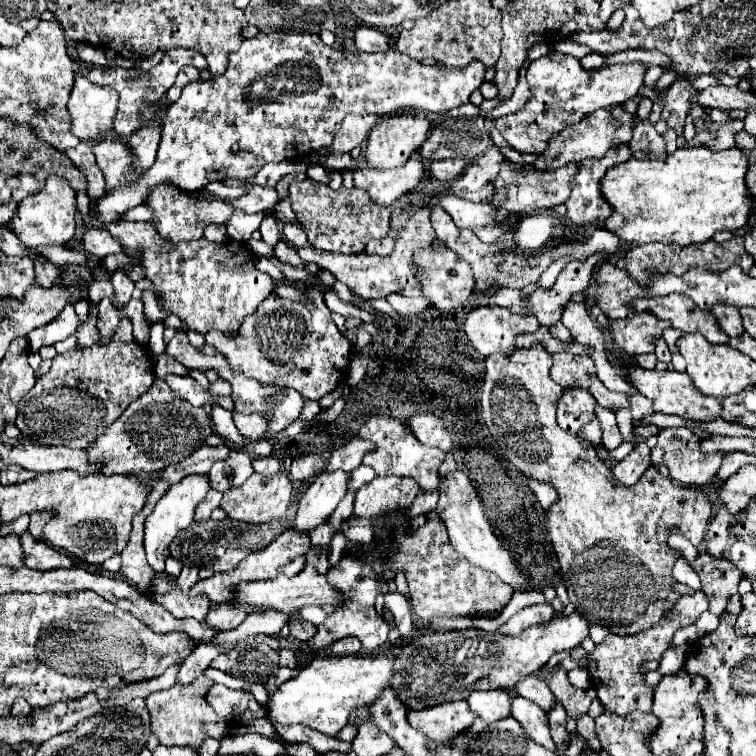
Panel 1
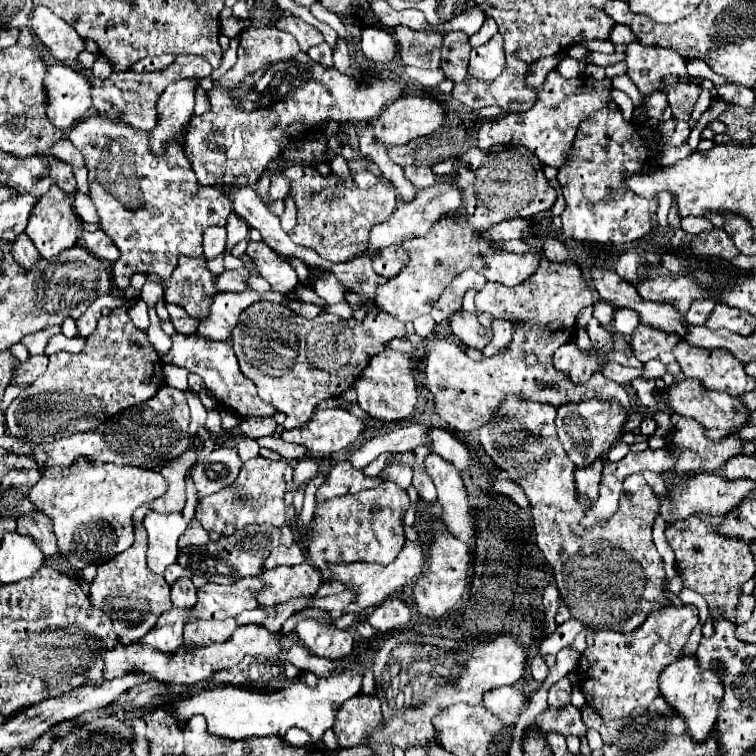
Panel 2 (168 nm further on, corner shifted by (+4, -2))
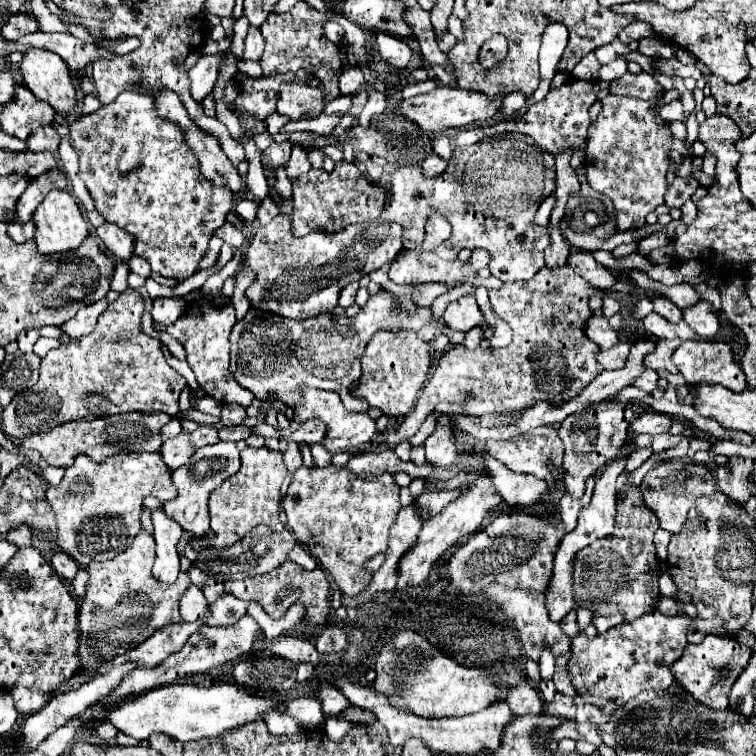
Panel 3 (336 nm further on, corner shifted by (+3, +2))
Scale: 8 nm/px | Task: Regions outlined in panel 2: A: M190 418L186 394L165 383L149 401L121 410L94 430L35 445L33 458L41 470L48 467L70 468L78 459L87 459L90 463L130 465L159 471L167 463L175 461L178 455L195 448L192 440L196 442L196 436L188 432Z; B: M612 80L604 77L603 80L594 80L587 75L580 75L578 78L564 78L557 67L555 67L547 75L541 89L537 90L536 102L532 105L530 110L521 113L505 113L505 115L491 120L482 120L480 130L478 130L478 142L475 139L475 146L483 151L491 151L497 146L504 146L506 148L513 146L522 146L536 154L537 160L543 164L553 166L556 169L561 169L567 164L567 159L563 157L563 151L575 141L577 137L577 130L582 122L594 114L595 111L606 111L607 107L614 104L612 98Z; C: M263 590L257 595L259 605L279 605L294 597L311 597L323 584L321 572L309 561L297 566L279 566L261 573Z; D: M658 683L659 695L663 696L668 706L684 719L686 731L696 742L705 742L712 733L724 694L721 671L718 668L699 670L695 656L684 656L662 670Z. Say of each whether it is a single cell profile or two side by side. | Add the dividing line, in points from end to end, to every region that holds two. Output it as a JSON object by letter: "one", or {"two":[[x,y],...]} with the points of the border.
{"A":"one","B":"one","C":"one","D":"one"}

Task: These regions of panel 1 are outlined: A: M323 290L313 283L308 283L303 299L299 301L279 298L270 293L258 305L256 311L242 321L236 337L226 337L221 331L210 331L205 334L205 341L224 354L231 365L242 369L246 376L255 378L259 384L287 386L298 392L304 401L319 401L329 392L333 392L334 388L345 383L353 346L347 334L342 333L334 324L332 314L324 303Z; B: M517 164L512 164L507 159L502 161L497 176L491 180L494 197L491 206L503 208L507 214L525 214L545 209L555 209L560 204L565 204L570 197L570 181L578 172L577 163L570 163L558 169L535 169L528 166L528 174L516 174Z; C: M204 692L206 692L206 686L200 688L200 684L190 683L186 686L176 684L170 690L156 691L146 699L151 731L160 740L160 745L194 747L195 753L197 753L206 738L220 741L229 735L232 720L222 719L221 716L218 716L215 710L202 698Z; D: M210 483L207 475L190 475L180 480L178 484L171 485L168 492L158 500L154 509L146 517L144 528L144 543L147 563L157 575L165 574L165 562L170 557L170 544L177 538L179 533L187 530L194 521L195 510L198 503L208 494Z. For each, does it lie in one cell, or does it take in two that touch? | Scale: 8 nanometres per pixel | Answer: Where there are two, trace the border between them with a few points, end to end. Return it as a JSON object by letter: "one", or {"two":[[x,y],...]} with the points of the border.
{"A":"one","B":"one","C":"one","D":"one"}

